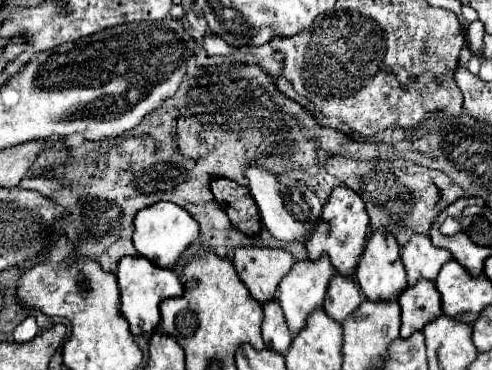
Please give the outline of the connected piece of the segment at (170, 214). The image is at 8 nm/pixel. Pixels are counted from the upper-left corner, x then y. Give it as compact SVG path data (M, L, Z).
M154 203L142 211L138 211L134 219L134 247L142 257L152 261L156 267L168 267L172 269L178 259L184 255L184 251L200 237L200 225L192 219L188 211L174 203Z

